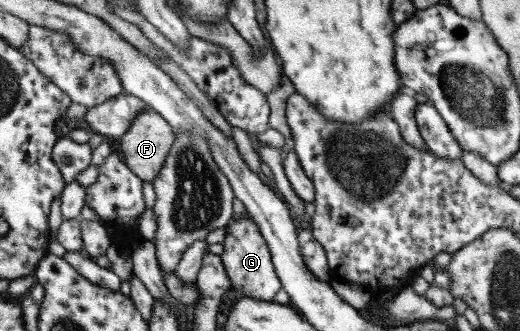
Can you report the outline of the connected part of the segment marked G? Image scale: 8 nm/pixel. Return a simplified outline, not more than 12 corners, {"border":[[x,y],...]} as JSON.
{"border":[[249,218],[232,220],[221,256],[233,289],[275,301],[270,246]]}

